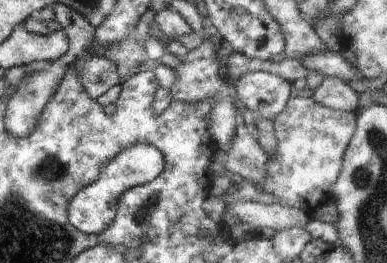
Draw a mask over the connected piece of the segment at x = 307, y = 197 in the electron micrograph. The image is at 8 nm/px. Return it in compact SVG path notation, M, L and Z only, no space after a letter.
M312 97L289 98L284 110L273 118L275 135L278 139L276 152L265 164L265 175L256 186L263 193L272 195L281 205L294 207L305 212L305 216L314 217L314 210L321 205L334 203L333 184L336 182L341 168L343 156L357 125L354 112L340 112L318 104Z

